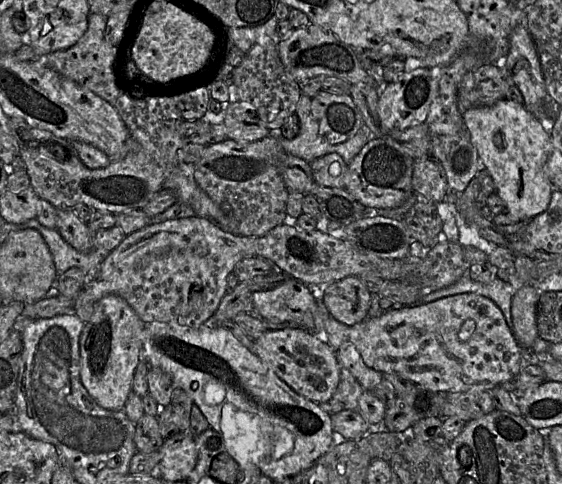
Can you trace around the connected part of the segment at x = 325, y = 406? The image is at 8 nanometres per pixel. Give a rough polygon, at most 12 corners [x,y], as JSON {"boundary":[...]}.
{"boundary":[[346,368],[332,397],[318,403],[329,415],[357,410],[364,388]]}

